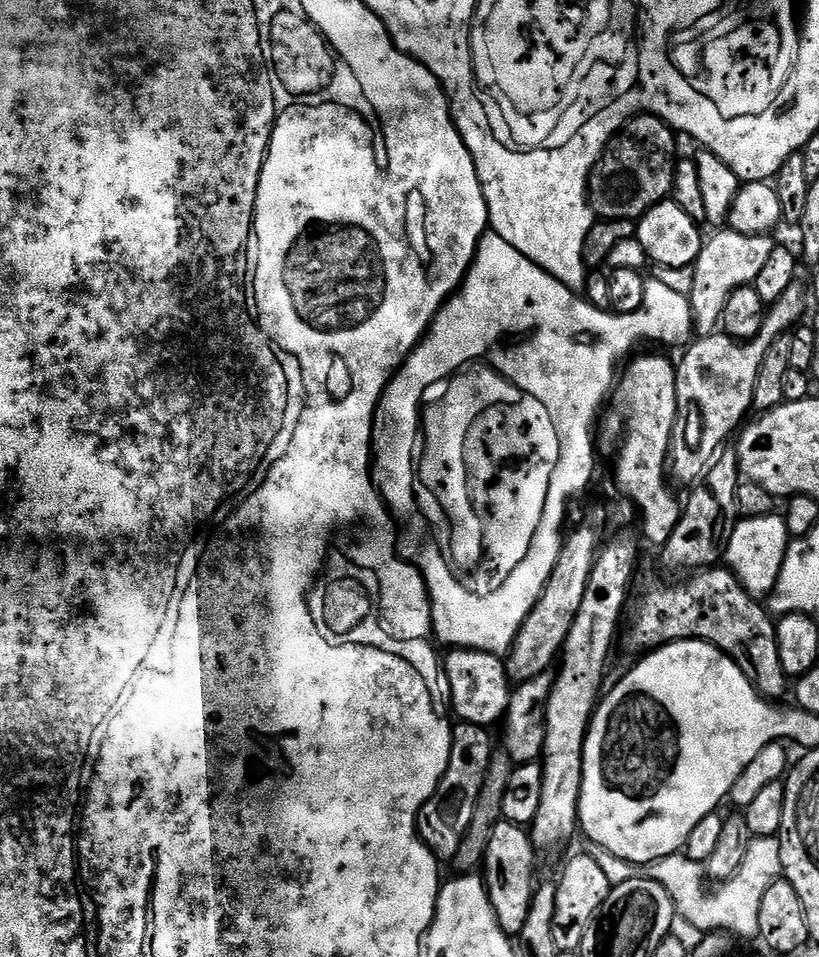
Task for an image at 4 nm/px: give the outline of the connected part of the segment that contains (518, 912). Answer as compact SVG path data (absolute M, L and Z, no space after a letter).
M506 819L494 826L490 846L486 846L482 875L484 883L488 885L488 897L494 906L498 926L502 926L502 930L510 938L519 937L522 926L526 926L526 918L530 918L530 902L534 898L538 883L536 859L538 853L532 845L527 827L512 824Z

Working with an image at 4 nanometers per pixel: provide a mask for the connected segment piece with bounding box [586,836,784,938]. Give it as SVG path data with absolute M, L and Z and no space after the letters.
M757 836L750 842L750 850L746 850L746 862L738 866L736 873L723 881L713 896L700 896L702 868L697 861L690 859L686 854L667 856L661 860L639 864L626 862L597 844L589 843L587 847L587 855L592 856L594 862L598 862L598 866L605 871L606 878L610 878L614 886L631 880L653 880L661 884L670 894L679 919L689 920L700 934L723 932L736 938L759 937L758 910L762 910L762 897L766 895L766 890L770 890L775 880L781 879L784 870L779 839L775 836Z

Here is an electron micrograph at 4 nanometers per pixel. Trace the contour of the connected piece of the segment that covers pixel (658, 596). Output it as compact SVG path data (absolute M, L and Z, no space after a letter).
M727 566L705 568L689 580L689 584L645 586L636 617L628 628L629 650L644 654L676 640L704 640L721 648L756 685L761 696L776 702L779 696L789 695L790 680L782 670L782 658L778 658L776 625L769 609L744 588Z

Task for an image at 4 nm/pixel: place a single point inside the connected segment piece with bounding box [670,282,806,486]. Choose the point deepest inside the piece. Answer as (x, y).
(715, 381)

